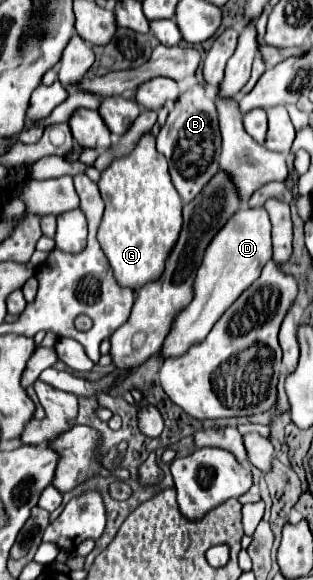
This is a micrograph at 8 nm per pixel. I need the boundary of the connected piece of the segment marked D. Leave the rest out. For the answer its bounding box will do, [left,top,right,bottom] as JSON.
[160,209,272,359]

